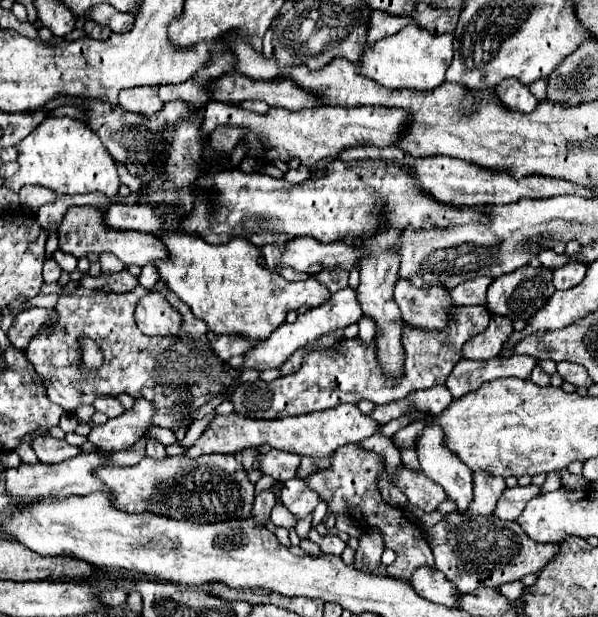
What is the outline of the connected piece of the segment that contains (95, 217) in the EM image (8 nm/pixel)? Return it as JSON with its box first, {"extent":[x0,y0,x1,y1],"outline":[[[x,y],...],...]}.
{"extent":[57,207,167,265],"outline":[[[69,207],[67,213],[63,215],[59,227],[57,227],[57,237],[59,237],[59,249],[73,253],[77,259],[89,255],[89,253],[113,253],[119,261],[125,265],[147,265],[157,259],[165,259],[167,251],[159,239],[153,239],[153,235],[141,231],[109,231],[105,223],[101,223],[103,207]]]}

